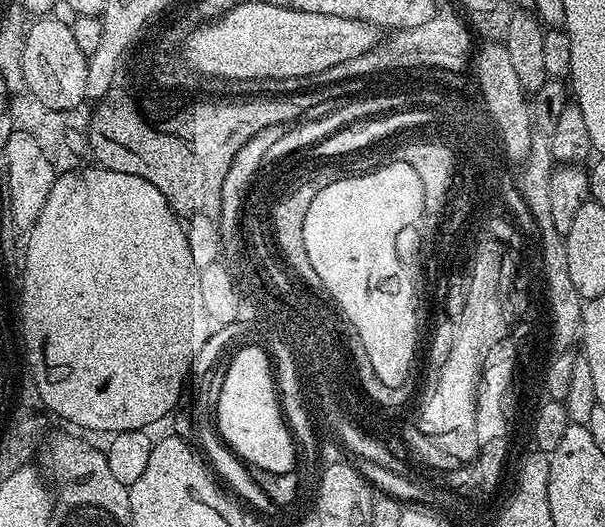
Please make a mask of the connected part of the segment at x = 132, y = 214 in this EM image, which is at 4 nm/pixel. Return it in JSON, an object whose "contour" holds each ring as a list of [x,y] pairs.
{"contour":[[[101,167],[86,168],[63,172],[55,180],[40,215],[28,231],[26,266],[22,269],[22,337],[26,340],[26,357],[30,360],[30,369],[34,372],[31,373],[32,379],[40,391],[42,404],[51,414],[55,413],[82,429],[105,435],[133,429],[149,430],[150,425],[164,420],[177,407],[182,388],[186,385],[186,376],[195,368],[191,358],[206,337],[204,328],[210,316],[208,311],[204,311],[204,298],[200,296],[199,268],[192,263],[194,253],[188,251],[187,226],[152,183],[145,182],[136,174],[122,174]]]}

